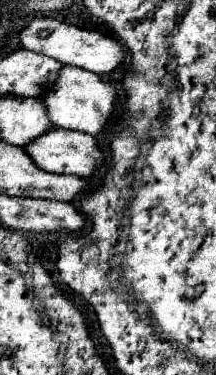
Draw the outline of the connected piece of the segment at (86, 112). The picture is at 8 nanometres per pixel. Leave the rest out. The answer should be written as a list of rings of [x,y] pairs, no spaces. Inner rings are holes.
[[[64,66],[58,82],[42,98],[42,102],[46,104],[50,120],[54,122],[54,126],[78,130],[78,132],[84,132],[90,136],[98,136],[114,116],[116,88],[112,84],[104,82],[96,74],[90,74],[86,70],[78,70],[72,66]]]

